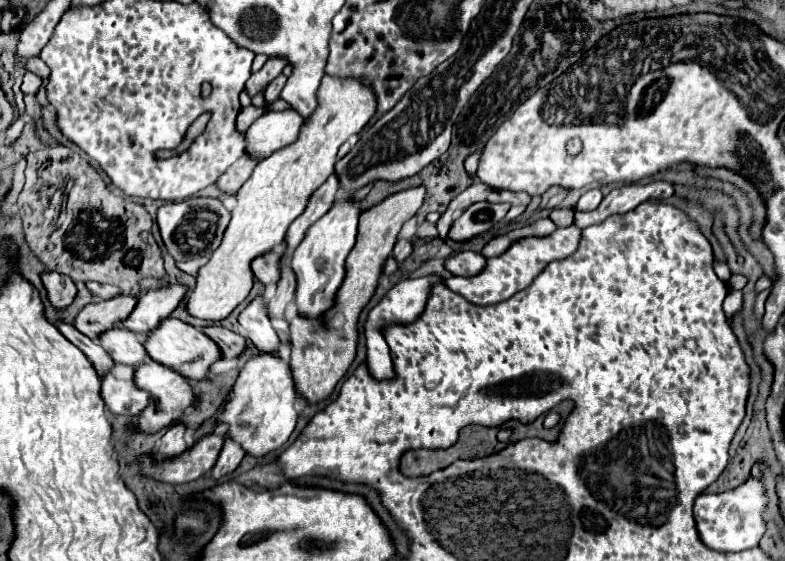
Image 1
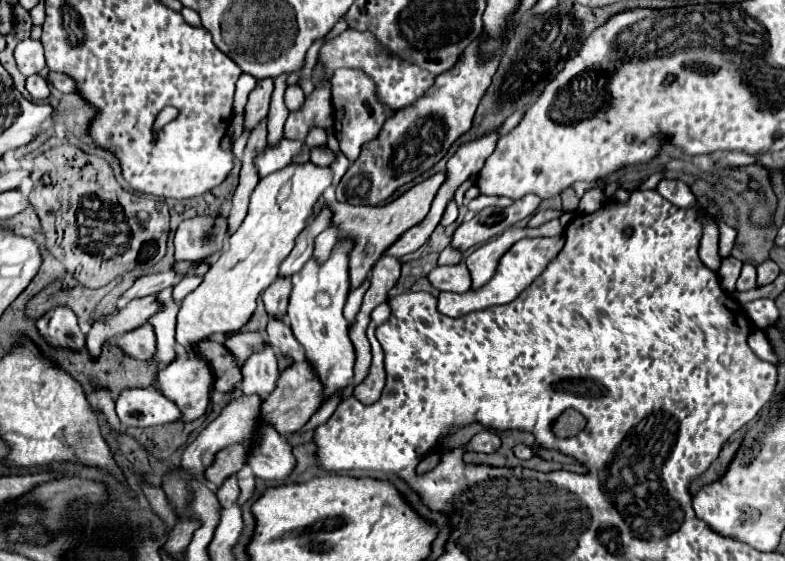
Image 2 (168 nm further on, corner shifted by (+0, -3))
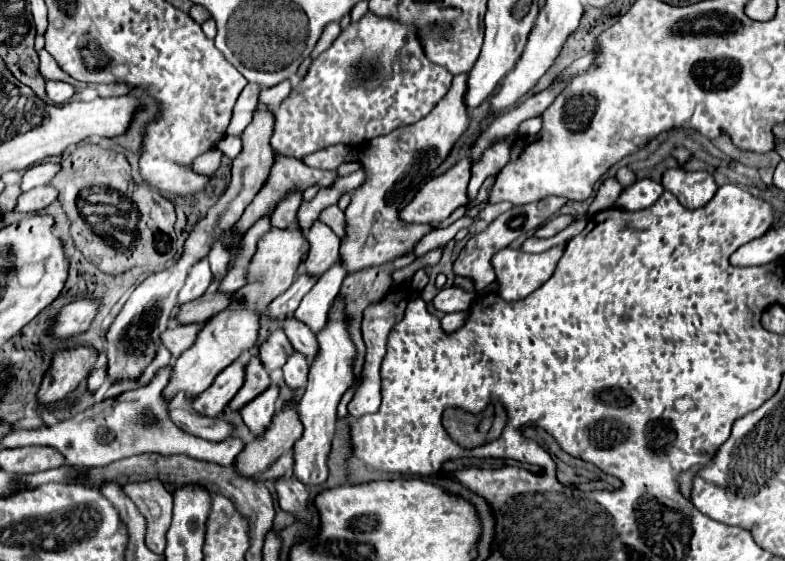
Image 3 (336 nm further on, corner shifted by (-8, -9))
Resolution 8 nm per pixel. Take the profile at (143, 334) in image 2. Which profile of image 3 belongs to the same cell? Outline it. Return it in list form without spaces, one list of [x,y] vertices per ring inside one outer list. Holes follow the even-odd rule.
[[[174,325],[174,327],[168,327],[164,335],[160,335],[160,341],[176,359],[182,351],[186,351],[194,343],[198,329],[200,329],[198,325]]]

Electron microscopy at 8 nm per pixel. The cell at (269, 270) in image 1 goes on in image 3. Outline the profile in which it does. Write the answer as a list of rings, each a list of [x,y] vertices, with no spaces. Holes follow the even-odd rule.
[[[290,315],[282,323],[282,331],[288,335],[288,341],[292,343],[292,347],[296,351],[300,351],[302,355],[306,355],[308,361],[314,359],[314,355],[318,351],[318,343],[316,343],[316,337],[312,335],[312,331],[310,331],[308,325],[304,325],[302,321],[298,321],[296,317]]]

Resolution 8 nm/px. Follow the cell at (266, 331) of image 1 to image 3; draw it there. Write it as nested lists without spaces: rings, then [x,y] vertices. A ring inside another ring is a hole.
[[[272,385],[268,387],[268,391],[264,391],[264,395],[258,395],[256,399],[252,399],[252,403],[248,403],[248,407],[240,409],[244,423],[250,427],[254,435],[262,435],[264,429],[270,425],[270,419],[276,411],[278,393],[280,393],[280,387]]]

